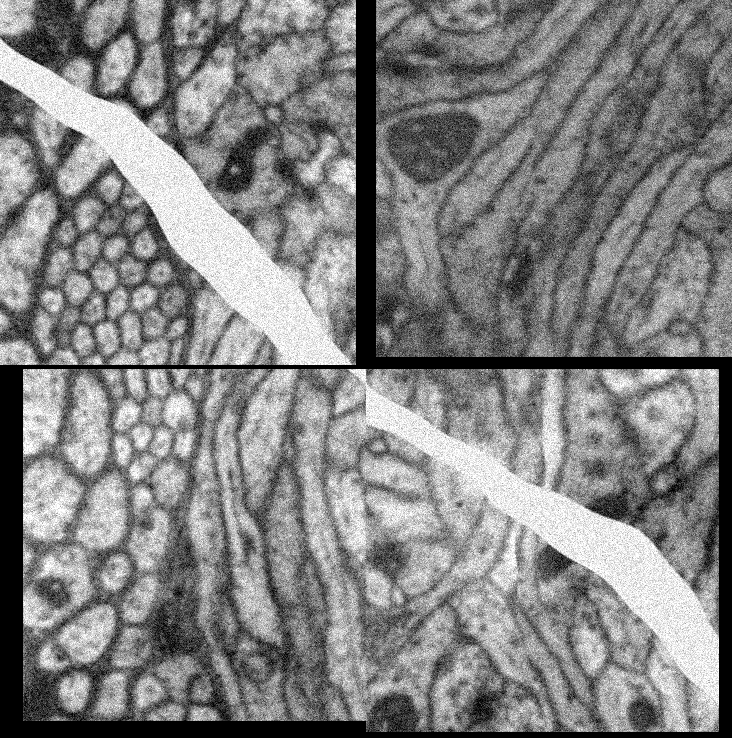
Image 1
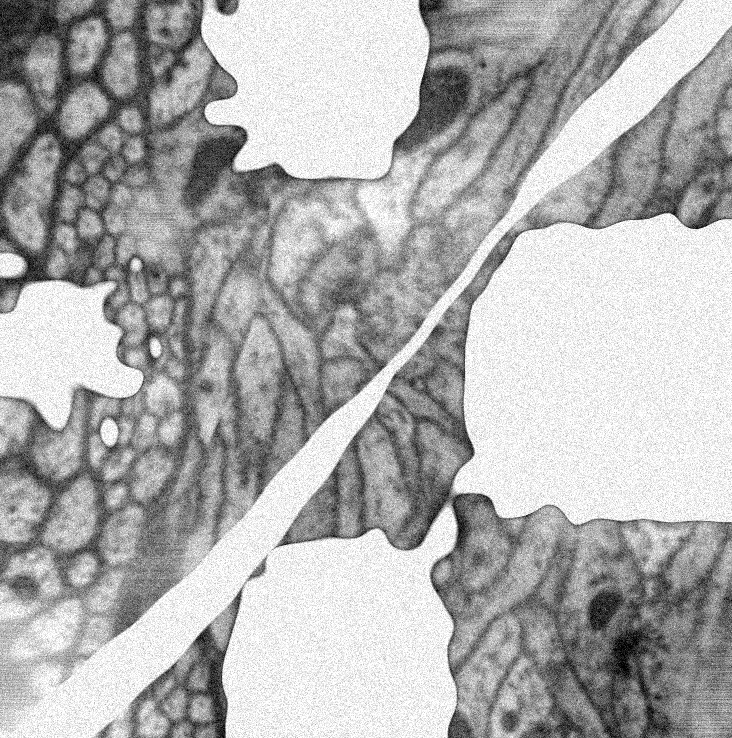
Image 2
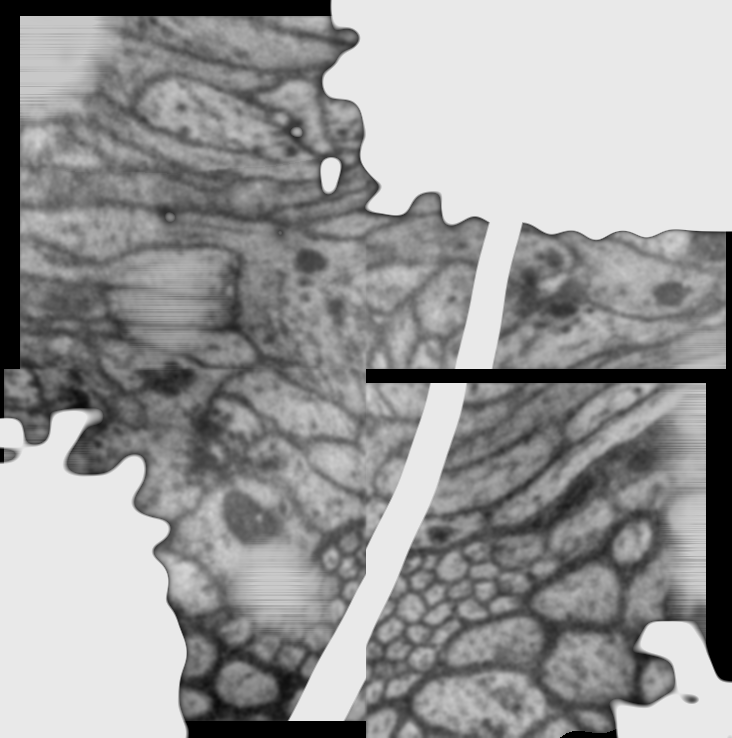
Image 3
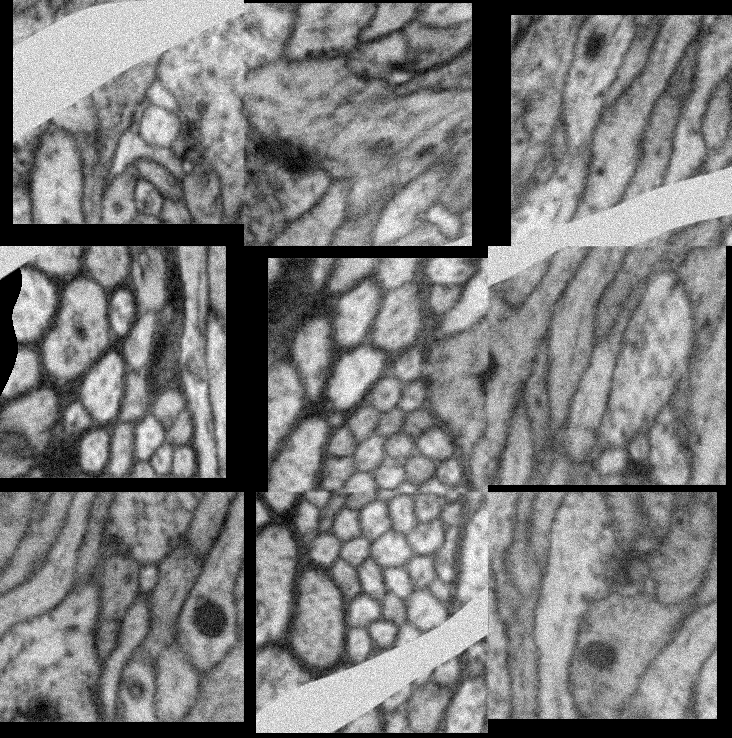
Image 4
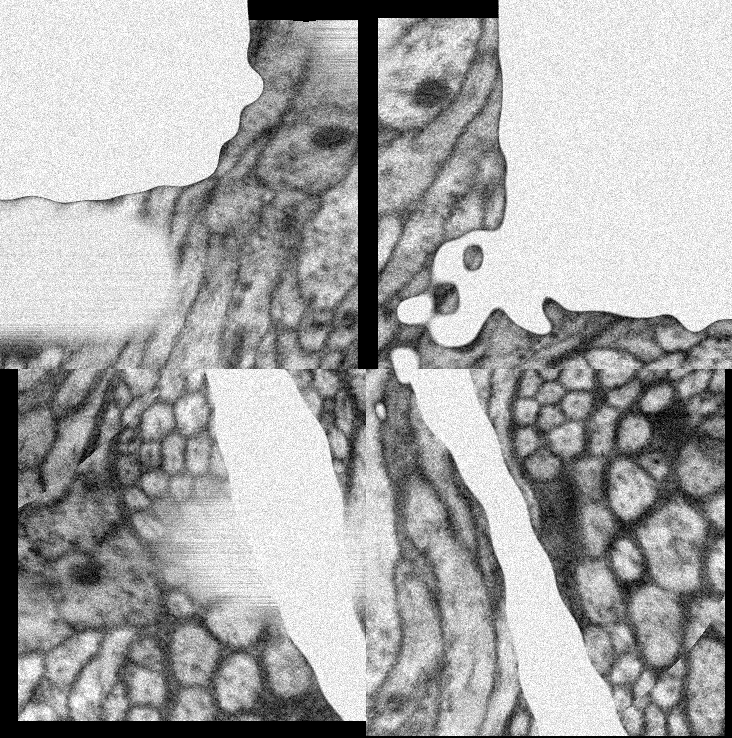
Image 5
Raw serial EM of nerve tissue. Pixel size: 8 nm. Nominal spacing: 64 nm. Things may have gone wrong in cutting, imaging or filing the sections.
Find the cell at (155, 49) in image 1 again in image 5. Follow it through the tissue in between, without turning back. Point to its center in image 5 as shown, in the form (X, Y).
(194, 649)

